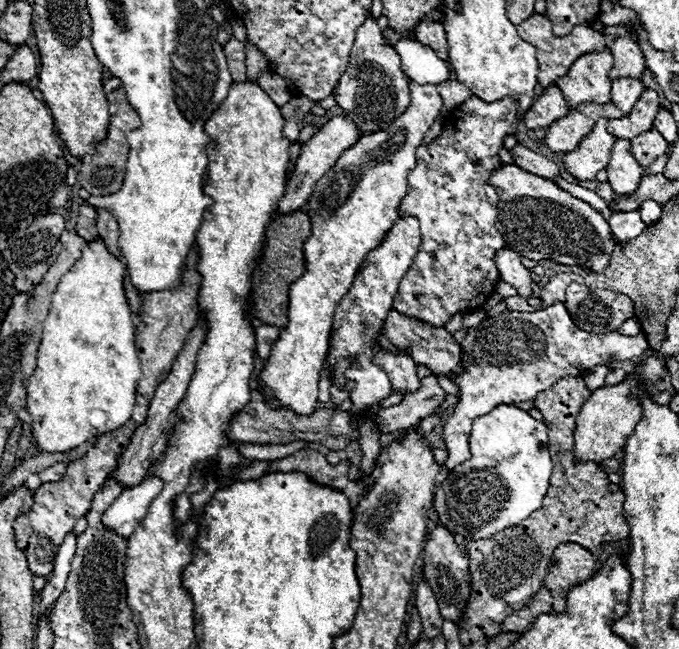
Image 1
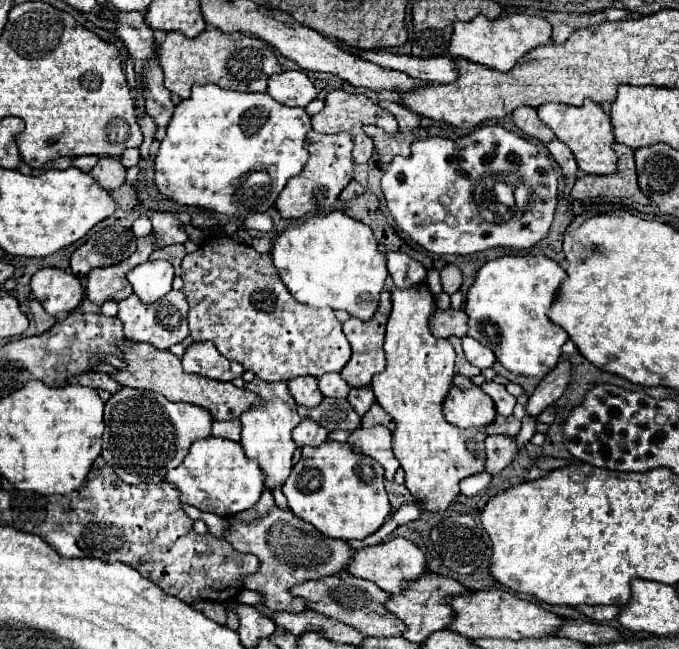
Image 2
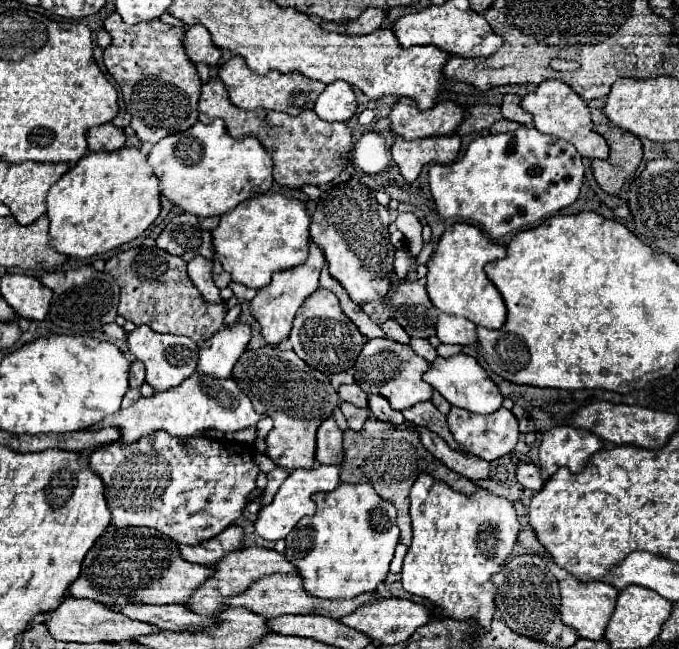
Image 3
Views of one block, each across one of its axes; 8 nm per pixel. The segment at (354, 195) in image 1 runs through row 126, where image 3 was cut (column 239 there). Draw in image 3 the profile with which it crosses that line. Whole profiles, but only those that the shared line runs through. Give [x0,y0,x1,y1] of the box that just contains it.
[94,372,260,444]

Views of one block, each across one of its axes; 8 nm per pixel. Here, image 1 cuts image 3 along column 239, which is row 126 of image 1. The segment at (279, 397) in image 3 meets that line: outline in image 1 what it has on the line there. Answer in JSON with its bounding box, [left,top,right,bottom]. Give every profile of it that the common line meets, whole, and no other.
[334,14,408,134]

